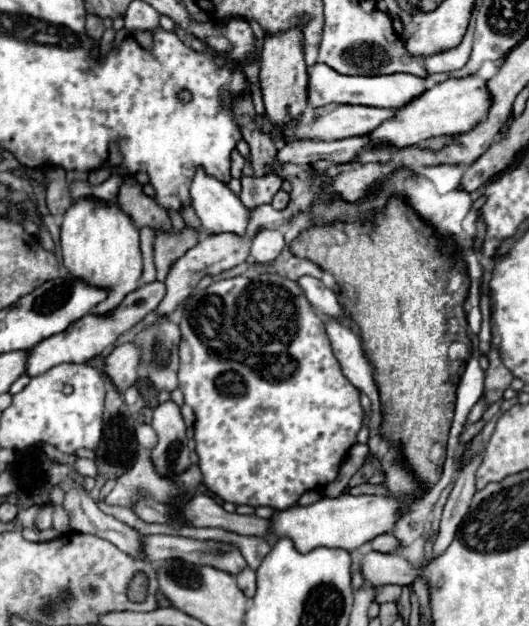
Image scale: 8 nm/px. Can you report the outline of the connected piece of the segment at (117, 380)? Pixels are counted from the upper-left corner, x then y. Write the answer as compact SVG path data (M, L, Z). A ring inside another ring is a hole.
M134 343L116 347L104 361L104 373L120 395L132 387L138 377L138 349L134 349Z

